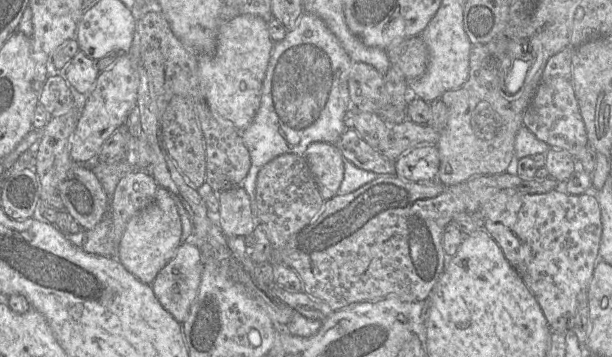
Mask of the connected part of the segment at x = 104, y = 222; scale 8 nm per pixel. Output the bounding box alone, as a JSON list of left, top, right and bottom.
[64,214,118,257]

